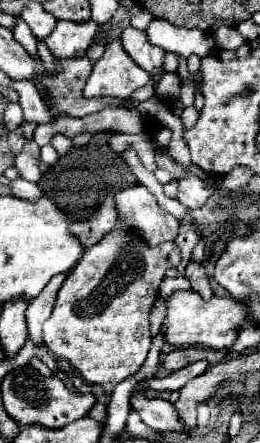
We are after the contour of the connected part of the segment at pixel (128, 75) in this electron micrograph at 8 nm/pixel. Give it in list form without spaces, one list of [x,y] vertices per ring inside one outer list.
[[[119,39],[105,45],[105,53],[95,61],[91,77],[85,83],[83,95],[87,97],[117,97],[129,99],[131,93],[149,81],[149,73],[143,71],[121,47]]]

